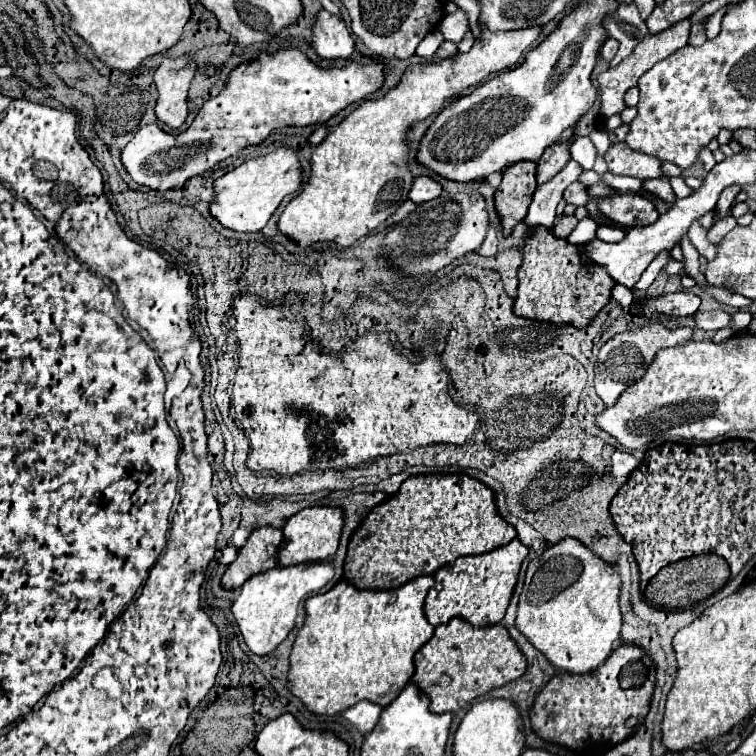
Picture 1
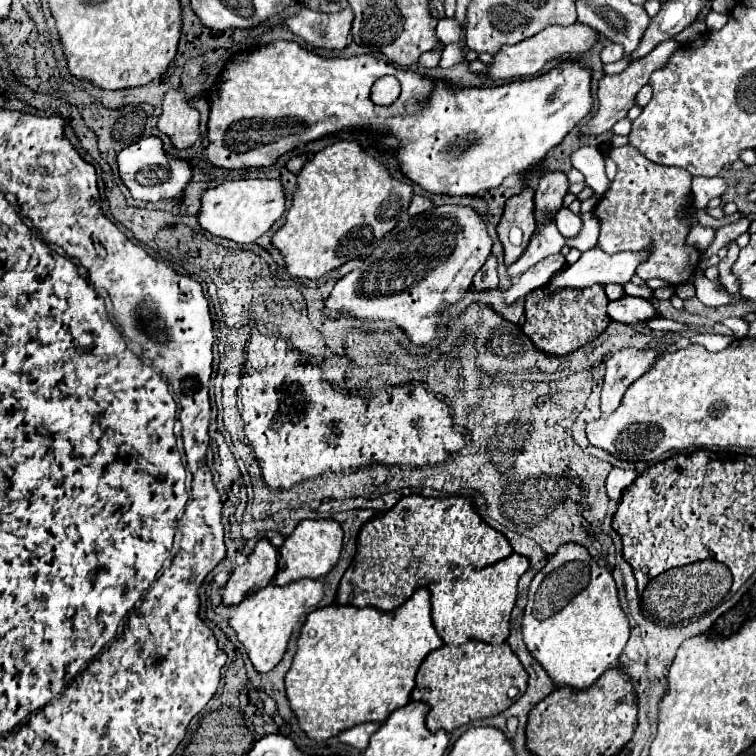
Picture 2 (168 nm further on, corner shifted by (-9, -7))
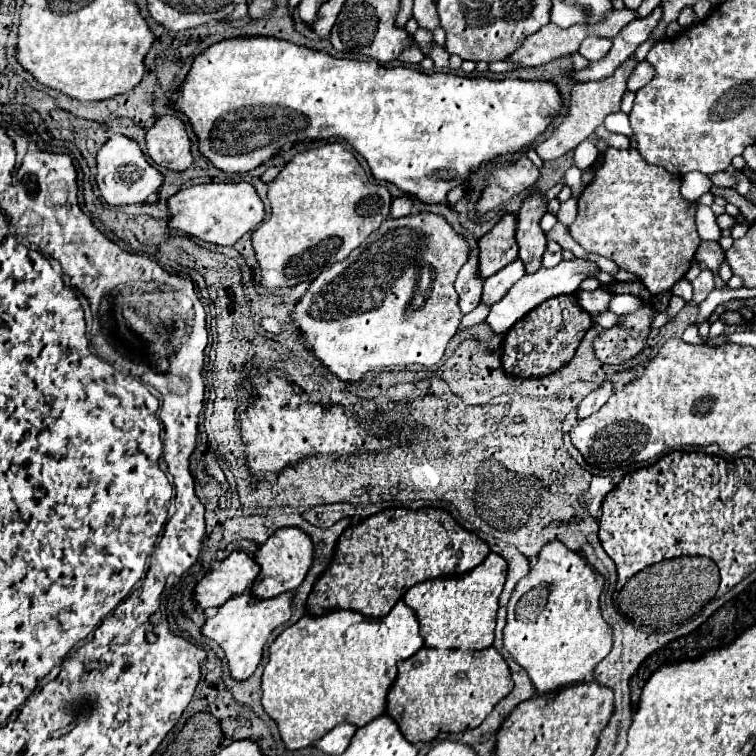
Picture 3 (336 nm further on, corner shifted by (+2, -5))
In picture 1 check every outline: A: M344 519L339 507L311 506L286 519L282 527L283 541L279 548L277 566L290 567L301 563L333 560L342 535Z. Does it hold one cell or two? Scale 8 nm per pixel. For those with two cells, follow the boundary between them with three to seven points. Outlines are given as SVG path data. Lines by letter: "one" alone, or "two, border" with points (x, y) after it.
A: one

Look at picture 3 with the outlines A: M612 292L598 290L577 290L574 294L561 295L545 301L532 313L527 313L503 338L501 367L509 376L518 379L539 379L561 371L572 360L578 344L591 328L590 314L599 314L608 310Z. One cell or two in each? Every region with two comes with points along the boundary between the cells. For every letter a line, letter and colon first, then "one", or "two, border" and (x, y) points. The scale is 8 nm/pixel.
A: two, border (574, 294), (573, 298), (576, 303), (589, 315)

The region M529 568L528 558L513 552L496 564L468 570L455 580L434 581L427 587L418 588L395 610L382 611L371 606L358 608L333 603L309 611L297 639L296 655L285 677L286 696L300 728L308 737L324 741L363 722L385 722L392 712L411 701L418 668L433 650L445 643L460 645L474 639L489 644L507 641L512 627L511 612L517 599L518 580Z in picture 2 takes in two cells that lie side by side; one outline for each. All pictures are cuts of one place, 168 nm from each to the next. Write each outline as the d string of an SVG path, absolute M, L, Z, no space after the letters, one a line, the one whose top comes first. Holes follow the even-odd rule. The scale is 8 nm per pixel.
M516 552L480 569L468 570L455 580L434 581L427 588L431 593L431 619L436 632L446 644L460 645L466 640L480 640L489 644L500 644L507 641L511 632L511 612L517 599L518 580L529 570L526 556Z
M421 587L395 610L382 611L371 606L358 608L333 603L317 606L307 613L297 639L296 655L286 673L285 688L297 722L308 737L324 741L363 722L385 722L392 712L411 701L421 662L430 652L445 644L432 623L430 598L430 590Z

